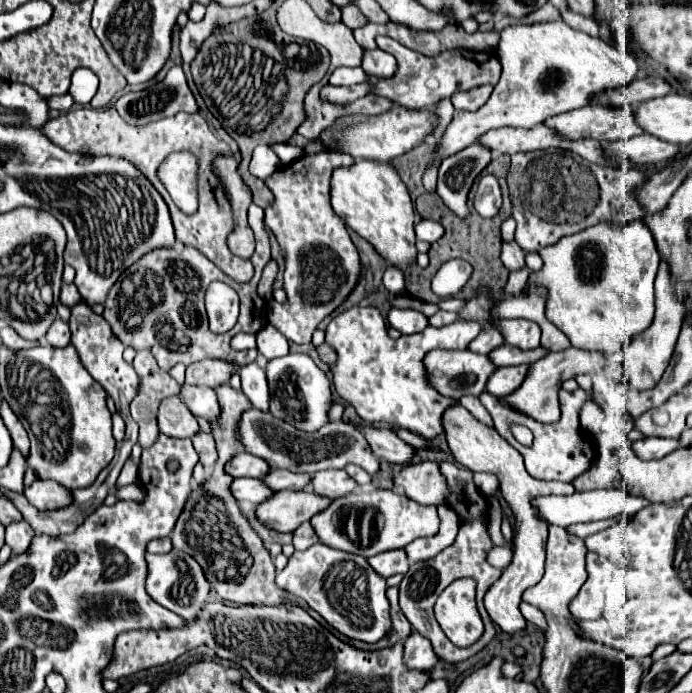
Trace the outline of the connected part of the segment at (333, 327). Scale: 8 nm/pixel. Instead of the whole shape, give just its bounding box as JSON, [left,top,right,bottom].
[325,306,479,438]

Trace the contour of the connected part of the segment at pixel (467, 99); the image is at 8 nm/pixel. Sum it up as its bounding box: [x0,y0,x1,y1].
[451,86,493,110]

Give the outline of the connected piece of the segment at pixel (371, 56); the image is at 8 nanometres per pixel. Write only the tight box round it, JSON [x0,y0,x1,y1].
[361,48,397,80]

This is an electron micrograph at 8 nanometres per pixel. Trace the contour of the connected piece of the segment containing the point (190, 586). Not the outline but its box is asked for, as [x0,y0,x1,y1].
[145,550,211,622]

